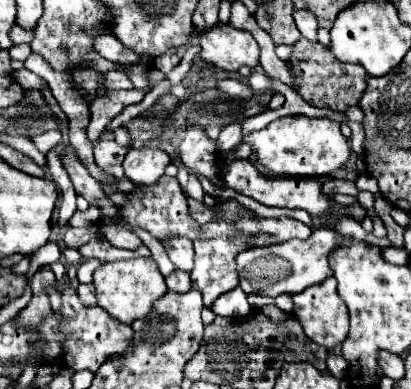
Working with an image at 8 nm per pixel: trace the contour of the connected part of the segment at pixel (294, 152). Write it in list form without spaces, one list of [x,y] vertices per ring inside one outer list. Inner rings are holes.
[[[289,115],[269,123],[261,131],[253,131],[243,137],[257,157],[257,167],[267,175],[287,177],[321,177],[343,167],[351,155],[349,139],[339,131],[339,123],[327,117],[305,117]]]

